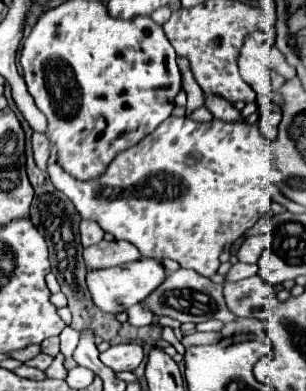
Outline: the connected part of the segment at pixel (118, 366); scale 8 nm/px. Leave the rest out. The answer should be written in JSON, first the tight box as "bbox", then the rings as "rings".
{"bbox":[99,343,145,371],"rings":[[[121,343],[121,345],[109,347],[99,357],[113,371],[133,371],[145,359],[145,351],[137,343]]]}

